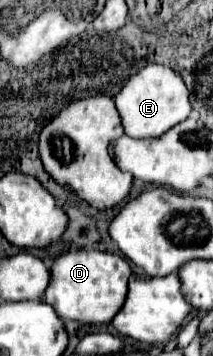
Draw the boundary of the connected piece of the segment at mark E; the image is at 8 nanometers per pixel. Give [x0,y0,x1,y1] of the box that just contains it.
[115,65,191,137]

